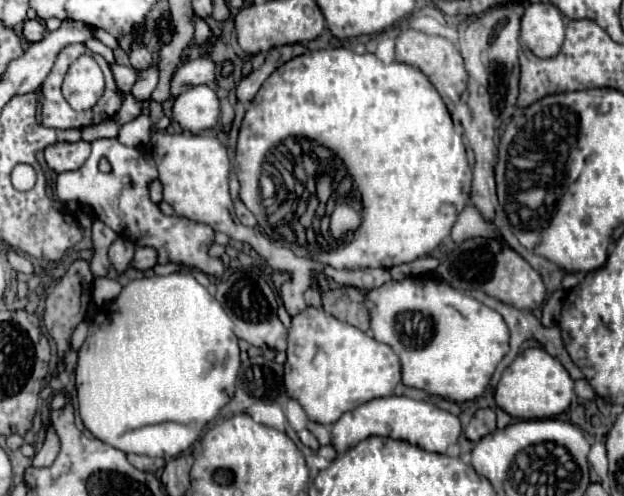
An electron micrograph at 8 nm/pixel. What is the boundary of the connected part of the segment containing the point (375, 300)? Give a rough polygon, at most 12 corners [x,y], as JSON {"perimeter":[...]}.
{"perimeter":[[435,279],[367,291],[403,383],[481,397],[509,351],[497,311]]}

